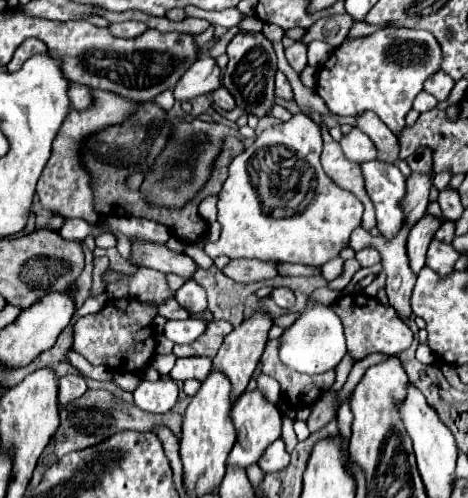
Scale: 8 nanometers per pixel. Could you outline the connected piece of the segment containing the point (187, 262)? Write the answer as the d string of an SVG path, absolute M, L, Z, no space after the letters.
M134 240L132 242L132 262L138 266L148 266L160 272L172 272L180 278L192 280L198 264L180 252L172 252L168 248L164 248L162 244L154 244L154 242L144 242L144 240Z

